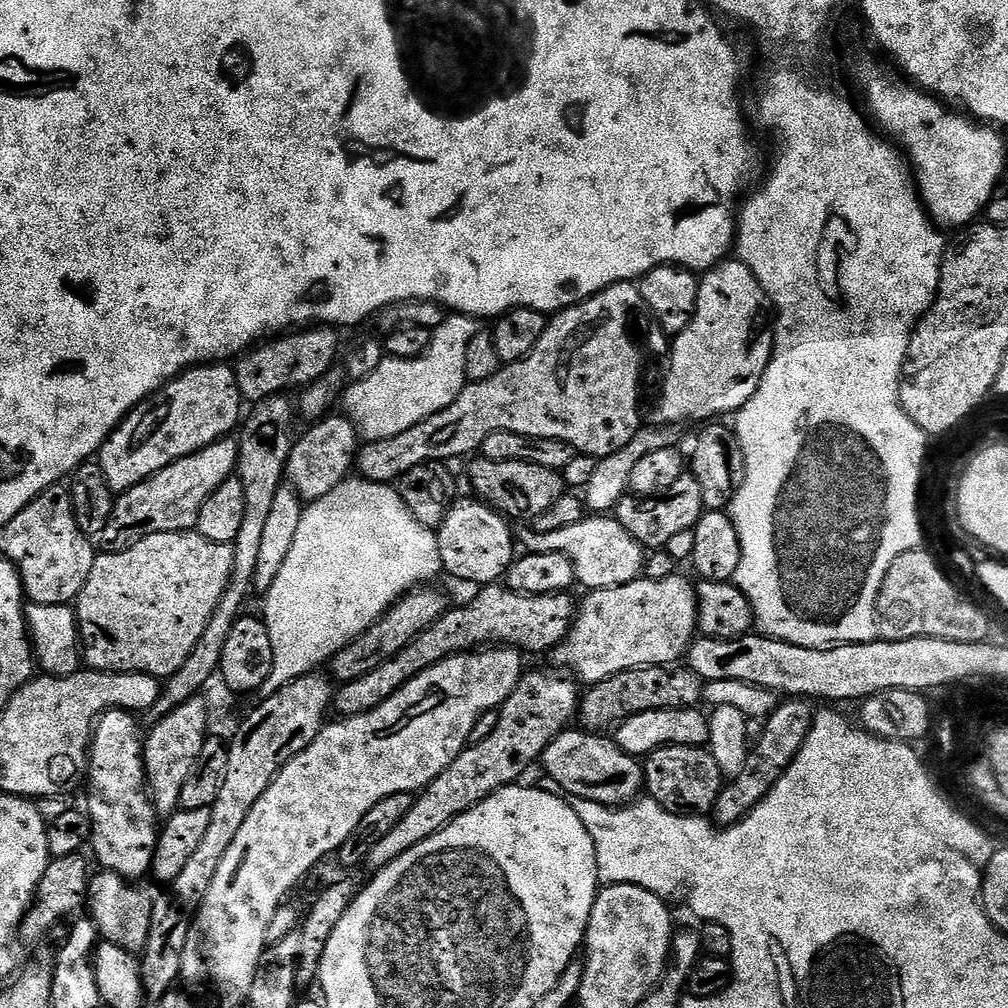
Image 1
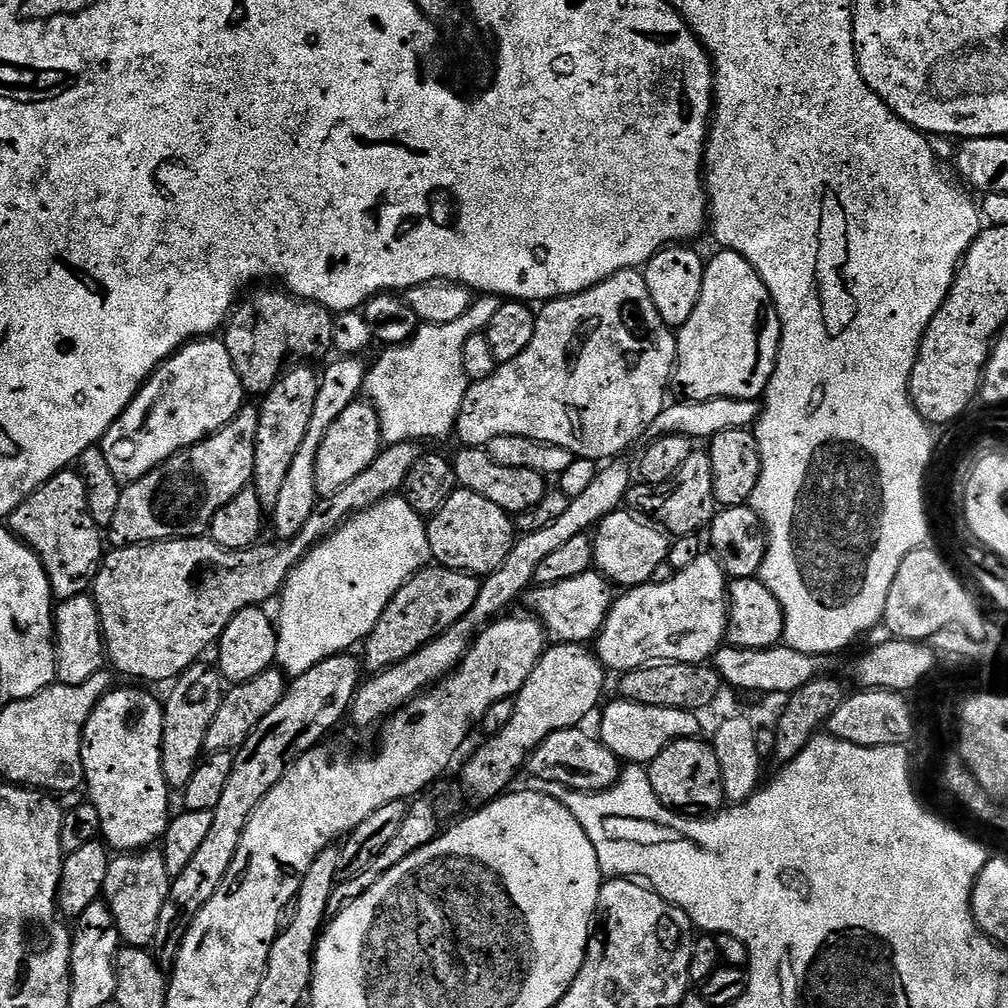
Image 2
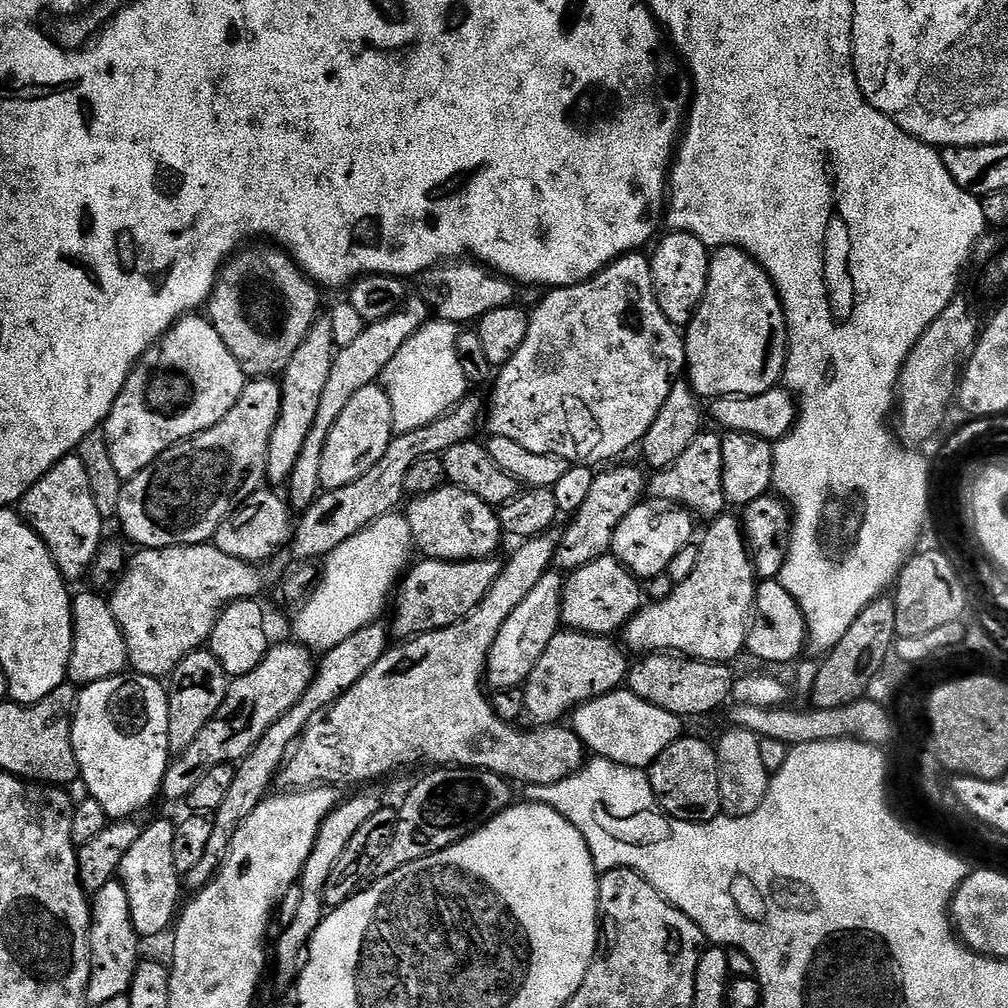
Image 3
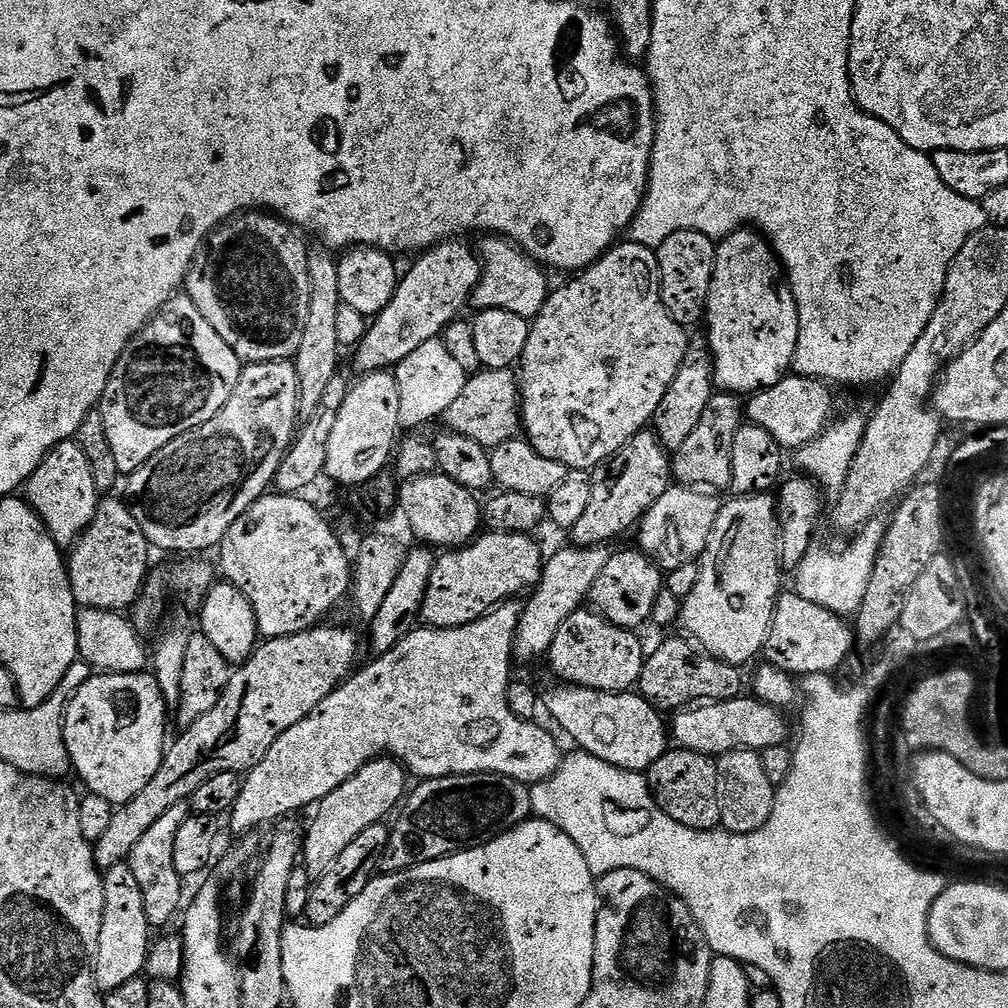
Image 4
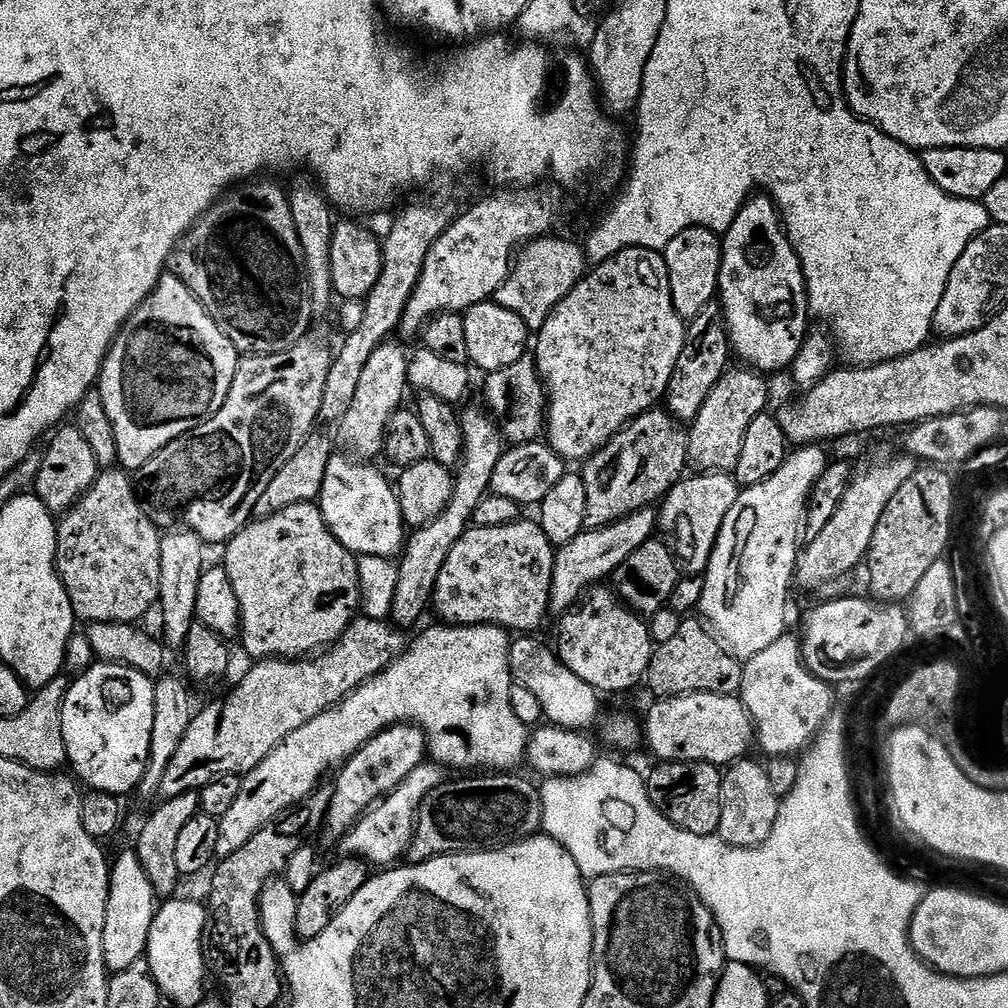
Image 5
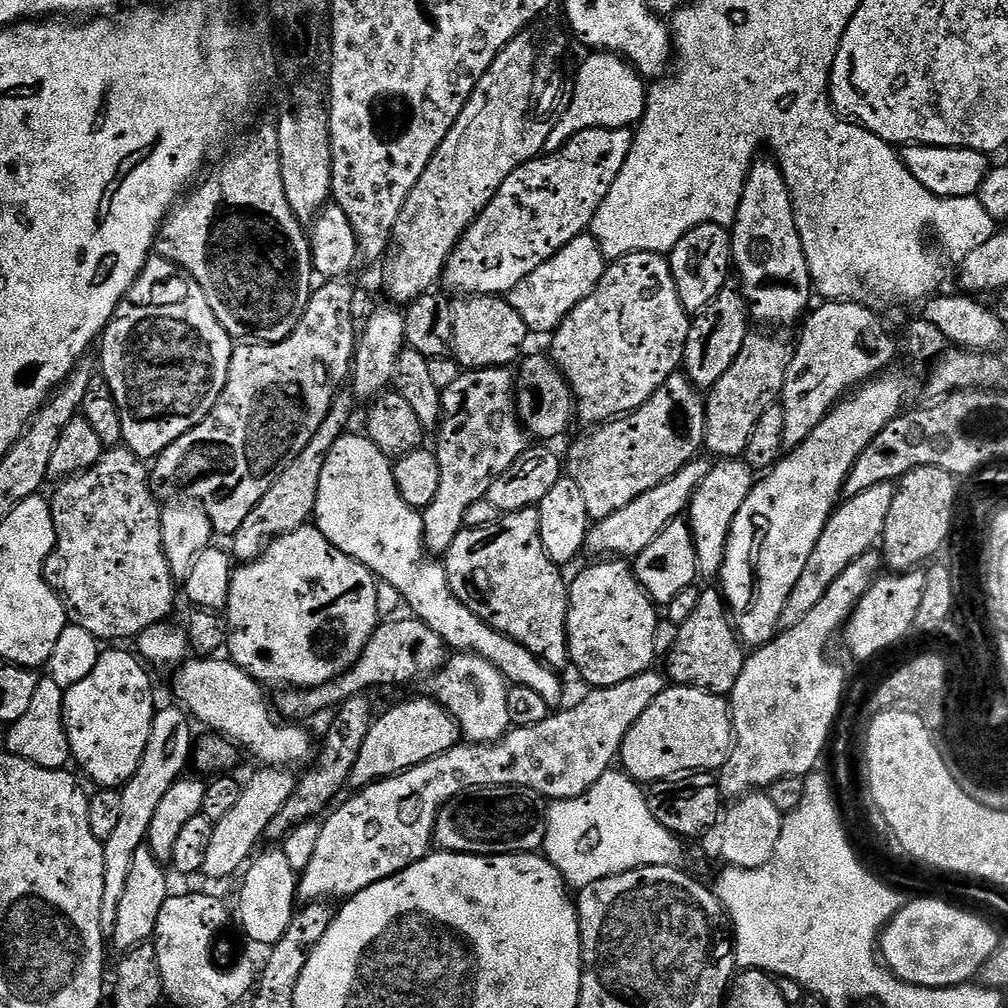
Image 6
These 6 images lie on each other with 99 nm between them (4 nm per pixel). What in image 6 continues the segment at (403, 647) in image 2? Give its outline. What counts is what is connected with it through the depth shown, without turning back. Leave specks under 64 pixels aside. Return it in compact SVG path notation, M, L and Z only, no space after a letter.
M539 507L523 508L520 512L509 512L501 515L498 522L494 522L490 526L482 526L481 528L465 528L458 534L458 538L454 538L454 546L450 546L448 552L443 553L442 563L448 581L450 582L450 590L454 590L454 594L466 605L474 614L478 614L478 618L482 618L482 622L486 622L494 630L498 630L502 634L506 634L510 638L514 638L514 642L518 642L522 646L526 646L526 650L530 650L530 654L534 654L538 659L544 661L550 668L557 670L563 669L563 664L569 663L568 659L568 631L566 630L566 618L568 617L568 585L569 581L564 580L561 565L556 564L546 554L546 546L542 546L542 534L540 533L540 510Z

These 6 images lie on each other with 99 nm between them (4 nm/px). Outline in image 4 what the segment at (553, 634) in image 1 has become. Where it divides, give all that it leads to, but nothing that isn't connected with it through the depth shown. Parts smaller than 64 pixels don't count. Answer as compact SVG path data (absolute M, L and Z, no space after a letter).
M632 548L625 552L613 551L609 555L606 566L602 566L602 572L598 574L598 578L594 578L588 600L591 607L614 626L640 630L644 623L647 625L651 621L654 601L666 587L666 576L646 553Z

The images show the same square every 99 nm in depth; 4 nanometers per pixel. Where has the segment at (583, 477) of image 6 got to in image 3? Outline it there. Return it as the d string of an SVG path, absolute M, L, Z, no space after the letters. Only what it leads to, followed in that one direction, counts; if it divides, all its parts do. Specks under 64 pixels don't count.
M612 468L609 472L601 471L597 474L586 502L571 517L572 525L556 540L555 567L561 573L571 574L582 566L590 566L590 562L609 555L618 522L622 522L622 518L626 518L626 514L630 514L630 510L641 503L645 492L646 476L636 468Z

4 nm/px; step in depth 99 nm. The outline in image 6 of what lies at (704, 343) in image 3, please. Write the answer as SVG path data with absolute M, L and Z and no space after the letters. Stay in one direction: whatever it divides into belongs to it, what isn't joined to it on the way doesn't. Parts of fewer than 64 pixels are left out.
M764 159L752 161L752 169L748 171L748 180L740 195L736 221L730 229L732 262L735 275L740 275L738 287L749 317L764 324L795 325L813 303L814 285L808 259L802 250L802 238L794 222L790 190L775 159Z

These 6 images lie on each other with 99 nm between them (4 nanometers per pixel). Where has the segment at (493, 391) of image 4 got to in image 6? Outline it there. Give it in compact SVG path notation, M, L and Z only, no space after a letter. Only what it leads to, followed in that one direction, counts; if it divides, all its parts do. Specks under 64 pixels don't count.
M525 355L516 370L514 394L517 398L517 415L525 431L531 437L538 437L542 442L552 442L560 437L573 423L575 400L572 388L549 355Z

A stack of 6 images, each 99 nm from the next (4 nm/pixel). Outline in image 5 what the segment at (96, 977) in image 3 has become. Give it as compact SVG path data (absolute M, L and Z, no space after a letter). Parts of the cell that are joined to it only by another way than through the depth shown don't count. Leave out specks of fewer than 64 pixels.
M128 850L117 860L113 859L108 873L108 901L106 902L106 926L102 926L102 954L104 966L109 973L115 974L122 970L130 970L134 962L145 959L147 939L150 935L150 926L154 922L158 909L158 897L154 886L150 886L150 878L146 878L146 870L142 870L142 862L135 850Z

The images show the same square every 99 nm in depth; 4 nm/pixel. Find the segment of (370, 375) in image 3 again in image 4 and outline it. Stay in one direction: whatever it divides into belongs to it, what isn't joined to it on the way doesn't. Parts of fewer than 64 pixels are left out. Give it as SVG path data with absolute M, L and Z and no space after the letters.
M449 238L413 259L416 261L409 266L408 273L405 271L400 277L400 285L394 290L394 298L390 298L390 306L386 306L386 310L379 312L369 323L362 342L354 349L357 373L367 374L395 369L404 359L409 358L418 346L423 346L431 339L439 337L444 327L457 319L463 313L460 311L464 307L466 309L469 307L472 292L478 286L482 275L482 260L477 249L475 252L470 245L463 244L464 242L460 238Z

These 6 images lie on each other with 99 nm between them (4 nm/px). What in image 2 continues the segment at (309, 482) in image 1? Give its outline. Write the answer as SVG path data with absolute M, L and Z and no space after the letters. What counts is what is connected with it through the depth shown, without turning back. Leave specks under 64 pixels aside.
M356 400L338 417L338 422L330 426L322 447L318 449L318 462L314 466L315 481L321 498L338 494L342 486L350 486L358 474L371 468L382 447L379 416L372 403Z

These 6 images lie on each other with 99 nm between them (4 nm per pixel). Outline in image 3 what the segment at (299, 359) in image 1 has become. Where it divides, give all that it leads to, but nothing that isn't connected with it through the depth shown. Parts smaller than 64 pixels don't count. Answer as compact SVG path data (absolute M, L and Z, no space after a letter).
M260 242L255 246L241 247L221 268L212 287L212 295L208 298L206 316L212 321L214 330L218 330L218 338L226 342L226 350L230 350L238 366L242 366L245 377L276 378L283 373L290 358L294 358L294 350L302 346L306 334L310 334L321 315L319 291L321 289L283 248Z

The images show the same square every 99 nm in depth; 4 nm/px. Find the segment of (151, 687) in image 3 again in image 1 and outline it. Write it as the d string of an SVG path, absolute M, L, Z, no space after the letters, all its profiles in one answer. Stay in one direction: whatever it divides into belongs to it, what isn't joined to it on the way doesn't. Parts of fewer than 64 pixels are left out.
M114 708L97 720L96 731L92 733L92 747L88 754L86 811L92 819L90 852L100 859L99 867L119 876L125 876L127 880L140 882L144 875L147 877L152 871L158 835L158 813L148 788L148 774L144 769L146 732L145 729L140 729L140 724L136 720L139 719L123 708Z

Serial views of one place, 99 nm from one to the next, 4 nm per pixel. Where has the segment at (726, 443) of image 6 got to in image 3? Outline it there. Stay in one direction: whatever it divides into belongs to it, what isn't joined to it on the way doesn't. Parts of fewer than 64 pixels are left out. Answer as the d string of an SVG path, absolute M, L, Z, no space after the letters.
M701 430L674 466L659 469L653 475L656 477L647 481L647 495L652 495L653 501L665 500L665 505L679 506L697 517L705 516L708 522L721 515L725 511L726 501L722 490L722 436L719 431L716 432Z

